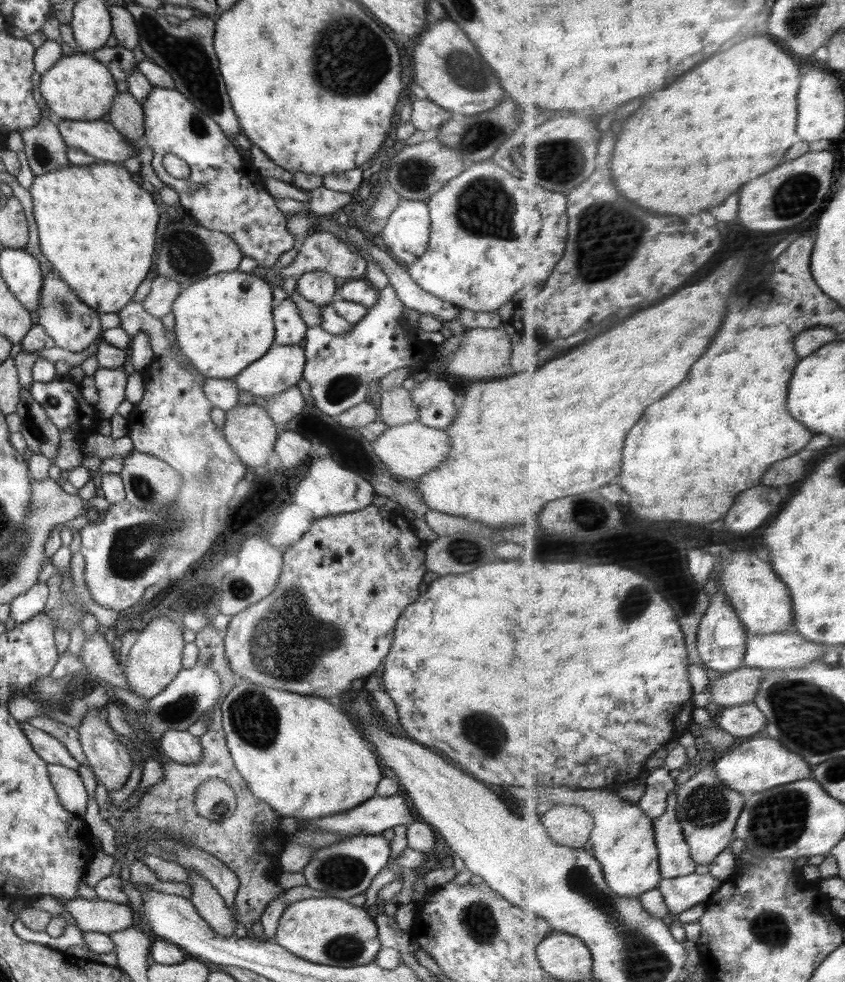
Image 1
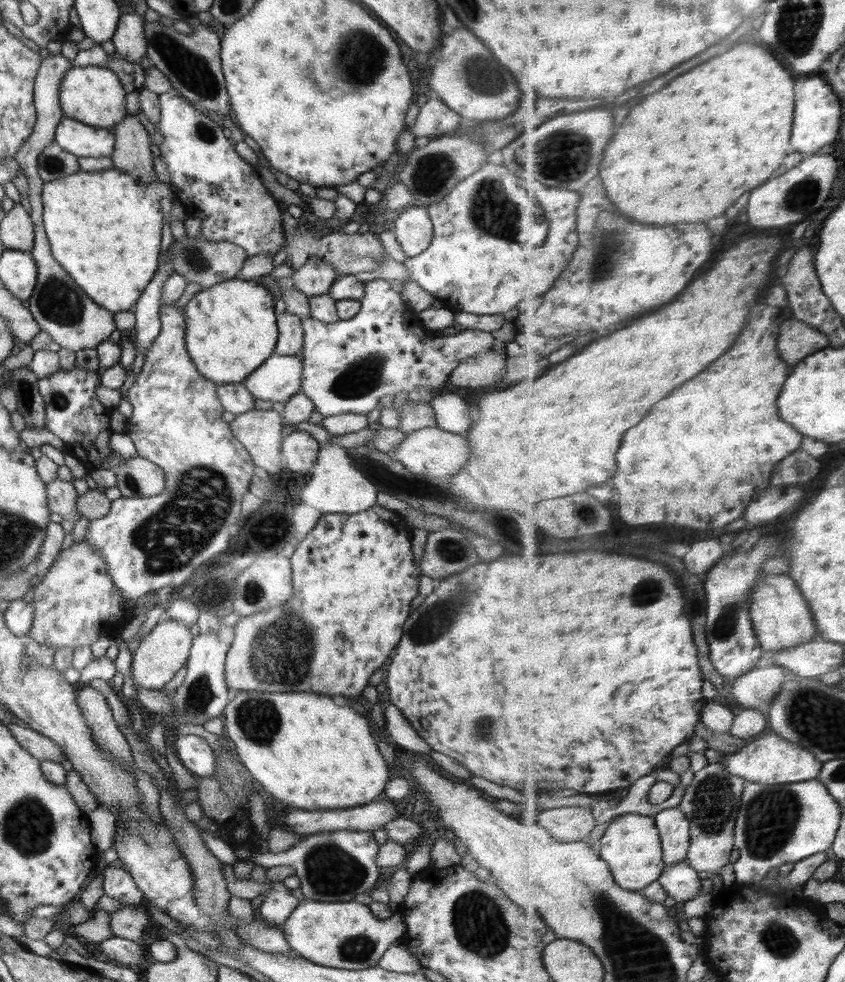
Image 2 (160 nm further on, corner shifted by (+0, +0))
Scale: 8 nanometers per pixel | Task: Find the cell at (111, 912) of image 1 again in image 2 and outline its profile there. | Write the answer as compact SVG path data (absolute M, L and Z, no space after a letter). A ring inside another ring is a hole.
M124 905L108 915L113 936L131 941L140 940L144 936L144 930L154 922L144 905L136 907Z

